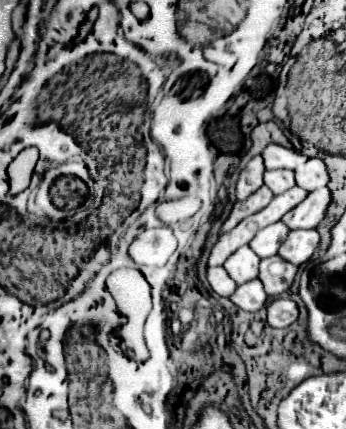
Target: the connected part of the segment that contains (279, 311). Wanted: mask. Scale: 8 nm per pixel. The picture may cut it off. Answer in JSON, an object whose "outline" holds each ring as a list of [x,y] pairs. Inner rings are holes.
{"outline":[[[272,299],[272,303],[268,303],[268,323],[272,327],[290,327],[296,319],[298,319],[298,303],[292,299]]]}

